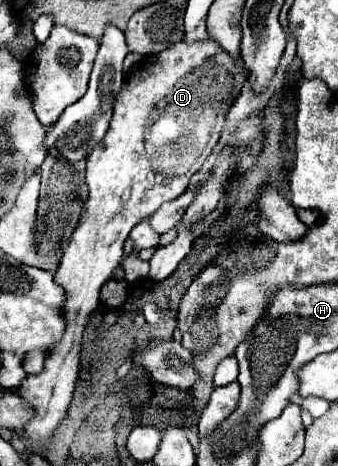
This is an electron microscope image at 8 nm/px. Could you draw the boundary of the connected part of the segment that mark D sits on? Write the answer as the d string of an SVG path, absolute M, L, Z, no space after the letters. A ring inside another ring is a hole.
M214 40L184 44L178 42L158 56L148 56L140 70L126 76L124 86L114 102L114 116L110 120L110 128L100 144L86 158L86 184L88 184L88 200L84 204L82 220L74 230L68 250L62 256L54 282L64 288L64 320L66 330L58 344L54 344L44 360L44 368L38 374L28 374L20 386L18 396L34 410L34 418L26 422L24 434L32 444L36 440L48 440L54 430L60 426L66 416L68 404L72 400L74 386L78 382L80 372L80 352L84 342L84 330L90 322L90 314L96 310L100 302L100 288L112 276L114 268L120 264L124 256L124 242L130 230L144 218L152 216L162 204L176 200L182 192L186 192L192 174L200 170L204 160L210 156L214 146L220 140L220 132L224 126L224 118L228 108L240 94L240 88L246 82L246 68L240 60L230 58Z

